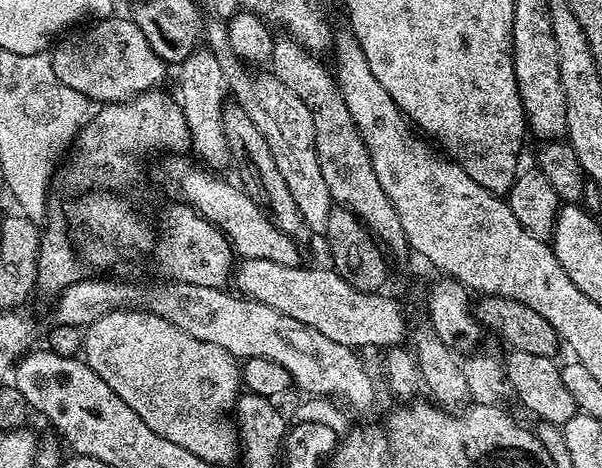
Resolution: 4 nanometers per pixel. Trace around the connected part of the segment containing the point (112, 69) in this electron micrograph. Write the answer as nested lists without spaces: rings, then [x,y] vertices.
[[[111,16],[95,21],[92,26],[91,30],[78,28],[59,37],[50,54],[56,76],[68,88],[76,88],[91,103],[105,104],[124,102],[163,85],[167,63],[152,50],[144,33],[129,17]]]

